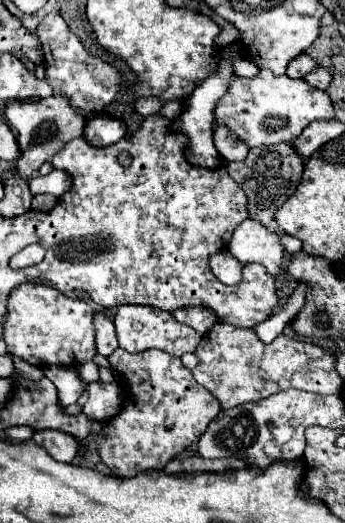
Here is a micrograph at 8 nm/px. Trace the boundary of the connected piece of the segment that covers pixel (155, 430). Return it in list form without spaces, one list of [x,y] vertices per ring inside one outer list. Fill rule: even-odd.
[[[117,348],[109,356],[109,362],[115,372],[129,378],[129,396],[121,414],[107,422],[103,436],[97,440],[101,460],[117,476],[129,478],[145,470],[163,470],[167,462],[197,442],[209,422],[221,412],[217,398],[207,388],[197,384],[191,370],[185,368],[179,358],[167,352],[153,348],[131,354]],[[133,370],[137,370],[137,374],[133,374]]]

